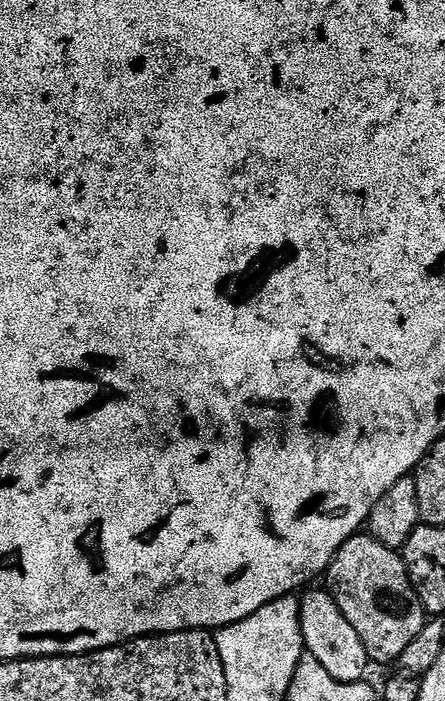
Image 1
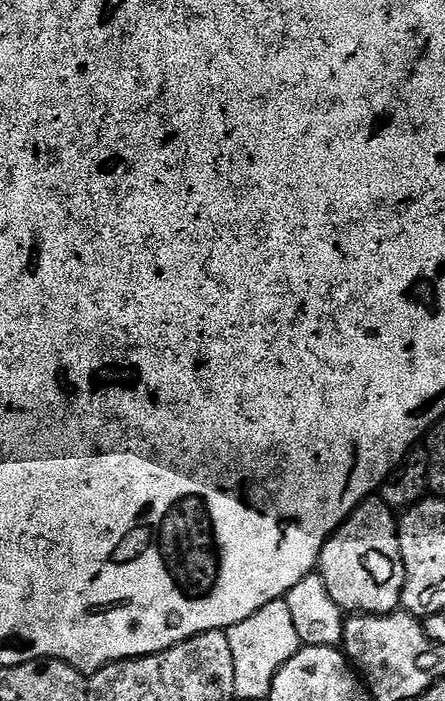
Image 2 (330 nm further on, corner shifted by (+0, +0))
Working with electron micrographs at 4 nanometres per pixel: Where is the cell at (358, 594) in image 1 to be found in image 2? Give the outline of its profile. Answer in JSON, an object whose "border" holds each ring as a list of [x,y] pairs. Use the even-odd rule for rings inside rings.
{"border":[[[369,498],[363,500],[355,510],[353,510],[344,520],[343,524],[337,528],[336,533],[324,542],[324,548],[320,551],[320,562],[318,565],[318,574],[326,582],[326,590],[330,590],[330,598],[341,610],[348,614],[367,614],[369,616],[386,616],[395,613],[395,608],[401,607],[400,595],[404,589],[404,563],[400,553],[400,533],[398,531],[398,516],[393,509],[386,506],[386,502],[379,498]]]}

